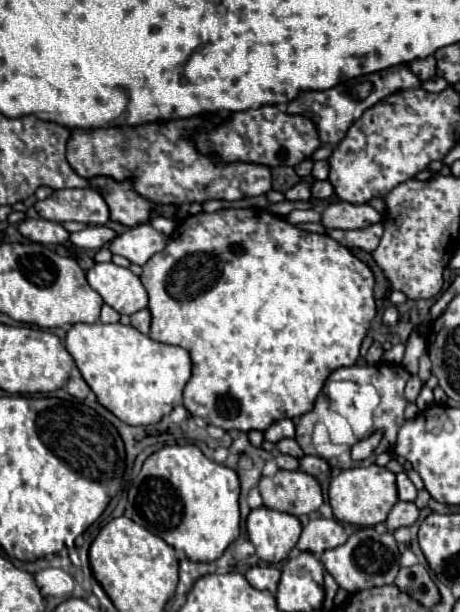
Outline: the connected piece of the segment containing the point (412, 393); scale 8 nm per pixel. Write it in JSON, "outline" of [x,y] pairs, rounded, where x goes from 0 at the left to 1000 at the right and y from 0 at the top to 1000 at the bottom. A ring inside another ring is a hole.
{"outline":[[[900,611],[900,614],[891,614],[891,621],[887,621],[887,627],[883,627],[883,650],[891,654],[891,657],[900,657],[904,650],[909,650],[909,644],[913,644],[913,634],[917,634],[917,621]]]}

